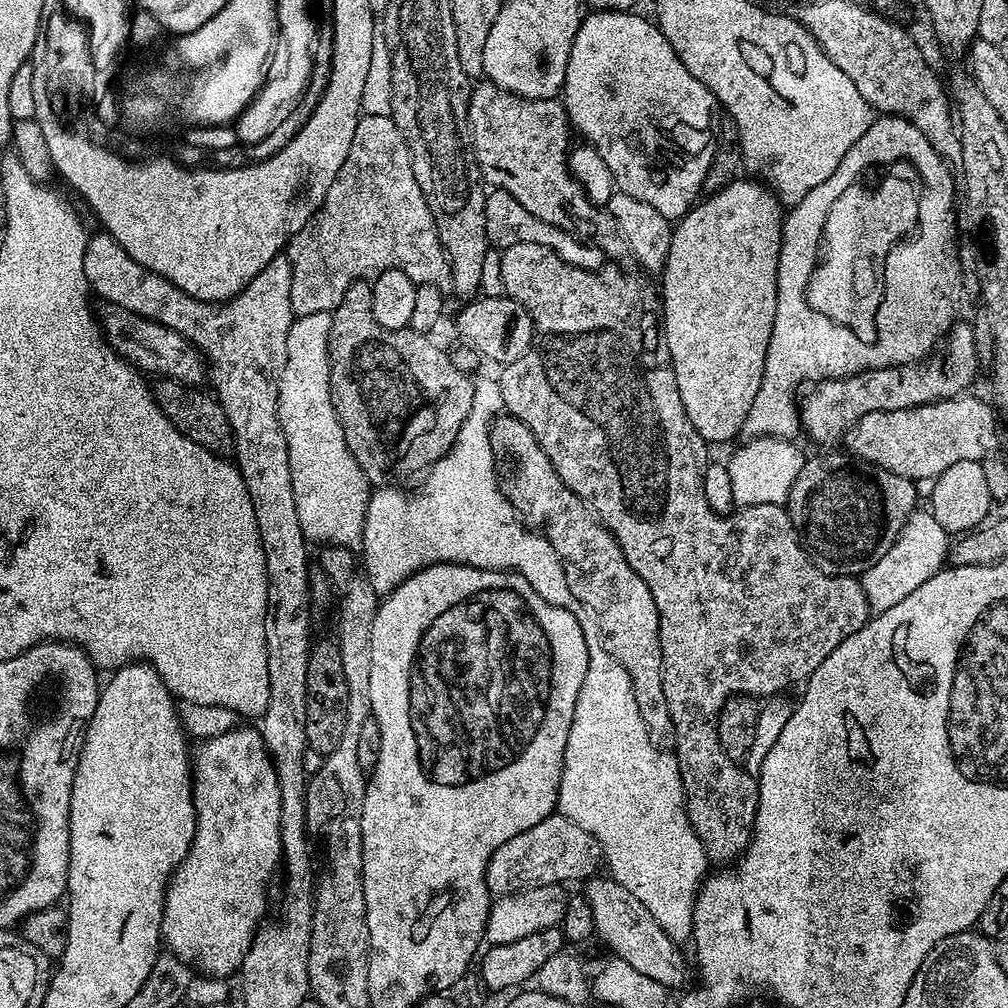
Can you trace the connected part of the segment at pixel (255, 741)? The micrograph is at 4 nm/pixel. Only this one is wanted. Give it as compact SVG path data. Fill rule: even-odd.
M237 726L231 728L226 734L218 734L218 738L199 741L191 753L190 767L192 770L192 802L196 811L196 829L194 830L192 844L187 848L186 858L172 873L172 879L168 882L168 889L164 891L164 913L160 923L160 934L163 947L171 955L177 956L179 960L183 960L185 964L195 969L197 973L207 977L228 978L231 972L233 975L240 971L240 963L244 960L246 950L252 945L252 939L256 936L256 929L265 919L264 911L268 908L268 883L271 882L272 875L275 872L279 873L282 868L284 851L280 845L278 778L276 777L276 767L272 764L272 757L268 755L264 740L255 727L243 728L243 726Z

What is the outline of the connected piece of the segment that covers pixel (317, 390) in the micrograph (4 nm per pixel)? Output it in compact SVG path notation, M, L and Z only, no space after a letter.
M306 314L293 319L286 338L286 366L280 375L276 416L286 438L294 510L298 510L298 522L305 539L354 548L362 538L364 519L368 516L370 481L354 454L350 454L328 397L328 331L331 325L331 319L325 314Z

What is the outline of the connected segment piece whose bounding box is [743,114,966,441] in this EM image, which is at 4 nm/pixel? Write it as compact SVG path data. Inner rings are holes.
M884 114L873 119L870 130L866 130L866 134L850 146L838 169L826 178L826 182L822 182L822 186L814 186L802 202L787 209L780 226L778 306L774 314L774 330L766 350L762 386L758 386L754 406L750 406L750 414L744 423L745 437L777 436L795 441L796 435L799 437L802 432L796 387L803 380L840 380L867 368L915 364L923 361L952 331L952 325L958 320L956 311L960 308L960 292L966 275L960 265L962 240L961 237L943 236L936 228L928 229L929 214L933 212L936 216L944 216L951 210L956 198L958 200L958 194L954 192L958 184L952 181L950 171L947 161L940 157L934 146L930 146L918 126L901 116ZM902 156L909 156L915 161L914 170L927 185L927 193L922 198L923 213L917 215L915 226L901 233L897 241L891 241L886 250L879 280L884 304L878 322L872 322L872 326L878 326L880 344L878 352L862 351L857 346L857 339L847 330L832 327L824 316L810 311L808 282L820 260L826 214L834 202L843 199L852 184L858 183L864 172L870 171L875 164L888 166Z

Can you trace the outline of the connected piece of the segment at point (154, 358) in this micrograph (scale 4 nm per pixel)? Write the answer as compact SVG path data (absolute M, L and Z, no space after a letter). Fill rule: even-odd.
M105 303L103 307L104 309L99 309L98 319L100 330L104 333L104 340L126 363L152 378L177 380L179 384L189 386L203 385L203 380L205 383L204 357L180 334L150 318L142 318L142 314L134 314L134 310L126 310L117 304Z

